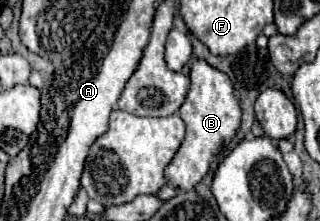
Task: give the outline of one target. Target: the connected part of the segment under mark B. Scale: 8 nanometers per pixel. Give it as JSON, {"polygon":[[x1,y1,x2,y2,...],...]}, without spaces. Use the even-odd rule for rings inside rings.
{"polygon":[[194,58,190,80,188,96,178,110,178,116,186,122,186,138,164,170,166,182,178,190,192,190,208,174,222,146,230,142,240,128,240,104,234,98,232,82,224,72,208,66,204,60]]}

